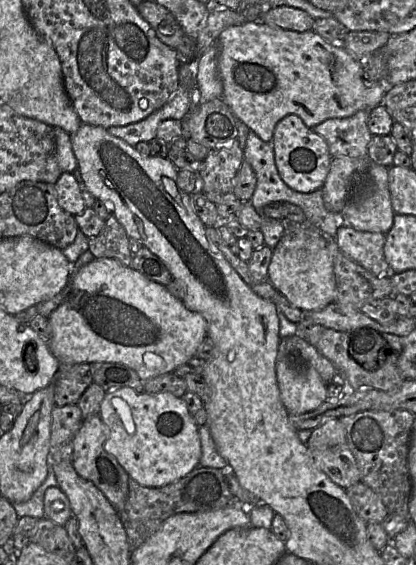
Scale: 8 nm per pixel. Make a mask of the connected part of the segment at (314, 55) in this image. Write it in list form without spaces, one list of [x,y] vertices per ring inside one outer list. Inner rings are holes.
[[[259,19],[259,21],[247,21],[243,24],[226,28],[218,36],[216,43],[219,48],[218,70],[223,84],[222,99],[228,105],[236,119],[245,123],[251,131],[256,133],[265,142],[272,141],[276,124],[286,115],[297,115],[307,127],[313,129],[316,125],[330,118],[347,118],[361,110],[369,111],[373,107],[382,104],[385,93],[392,87],[392,85],[386,84],[385,82],[367,86],[363,79],[363,66],[360,59],[355,59],[341,45],[326,41],[313,30],[296,32],[282,29],[278,26],[270,26]]]

